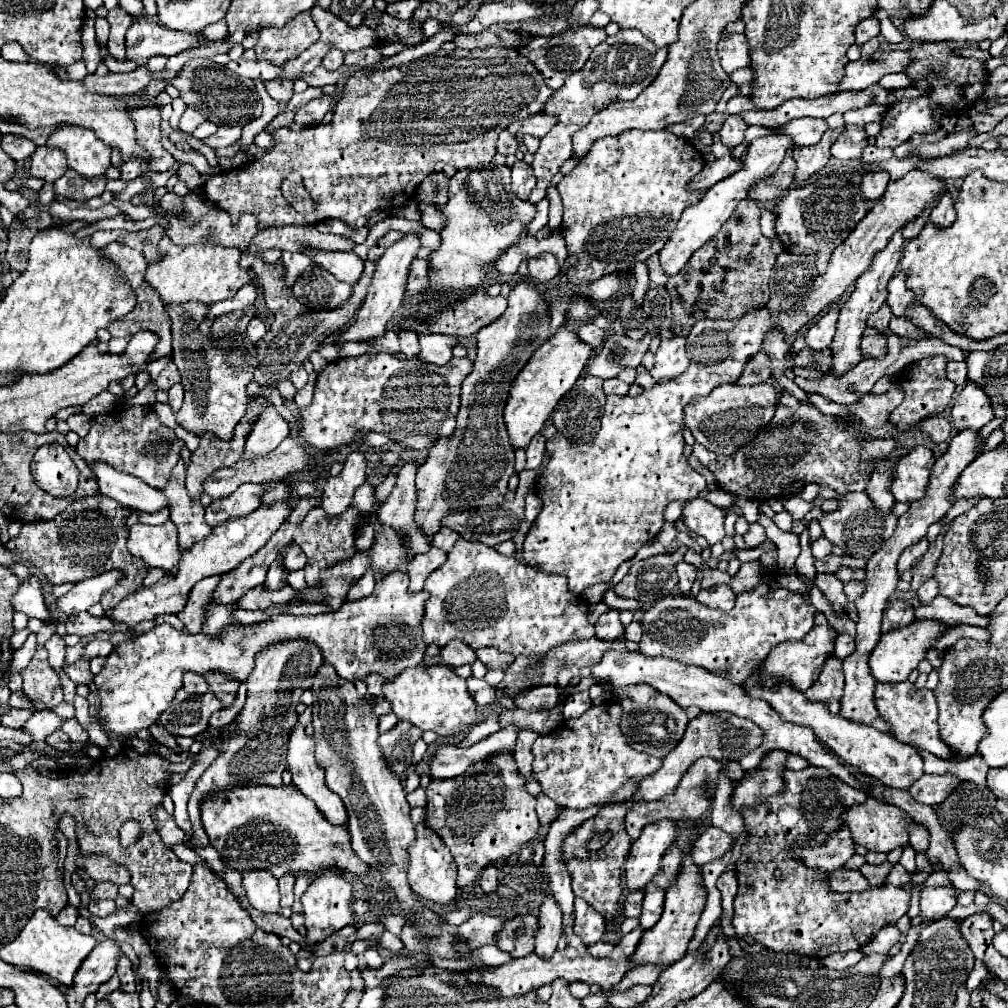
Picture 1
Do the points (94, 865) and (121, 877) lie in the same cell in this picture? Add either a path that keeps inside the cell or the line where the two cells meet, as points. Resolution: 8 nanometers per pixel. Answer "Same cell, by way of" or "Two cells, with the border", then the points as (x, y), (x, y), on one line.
Same cell, by way of (115, 879)

